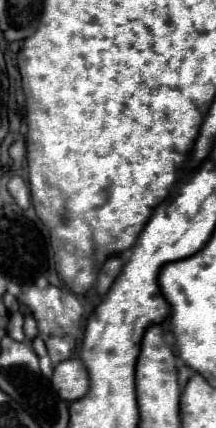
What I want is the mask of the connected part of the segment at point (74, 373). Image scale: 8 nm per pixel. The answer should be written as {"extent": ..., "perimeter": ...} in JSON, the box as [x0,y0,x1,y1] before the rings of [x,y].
{"extent":[52,359,90,401],"perimeter":[[[66,359],[56,365],[52,387],[62,401],[78,401],[86,395],[90,385],[88,371],[80,359]]]}

